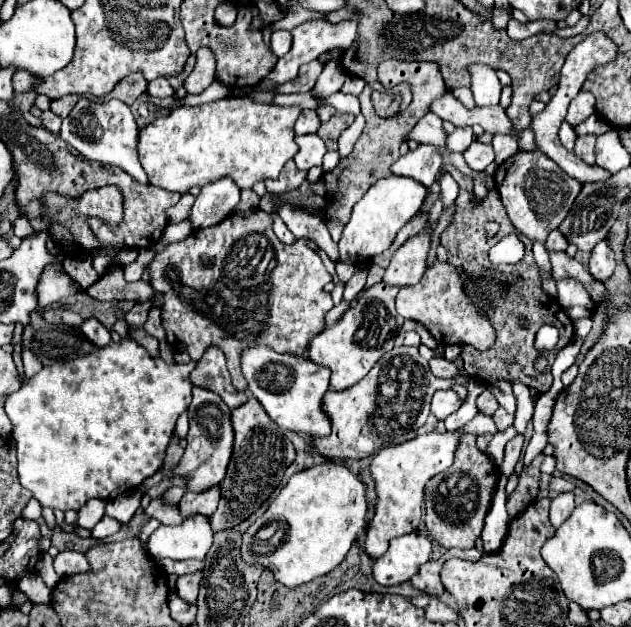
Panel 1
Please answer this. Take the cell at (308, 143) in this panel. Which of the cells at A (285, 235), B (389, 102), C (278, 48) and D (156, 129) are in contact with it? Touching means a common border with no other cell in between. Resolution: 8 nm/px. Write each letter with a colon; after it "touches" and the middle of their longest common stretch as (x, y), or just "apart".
A: apart
B: apart
C: apart
D: touches (297, 147)

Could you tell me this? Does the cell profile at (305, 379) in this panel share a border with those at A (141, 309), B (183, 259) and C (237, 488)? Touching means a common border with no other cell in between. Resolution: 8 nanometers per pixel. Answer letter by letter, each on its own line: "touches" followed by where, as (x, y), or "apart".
A: apart
B: touches (268, 348)
C: touches (266, 412)

